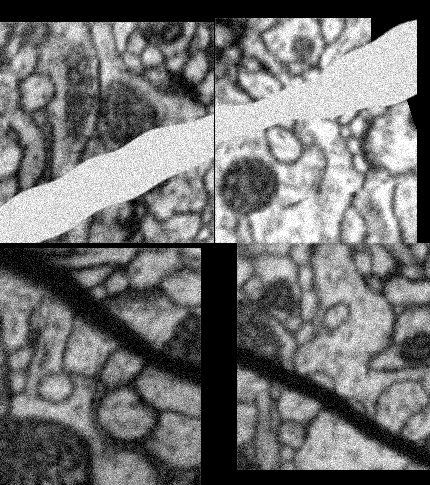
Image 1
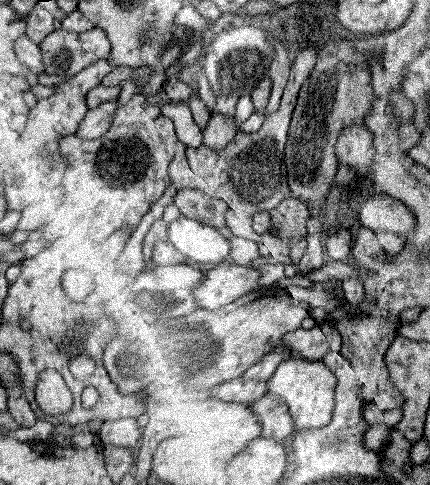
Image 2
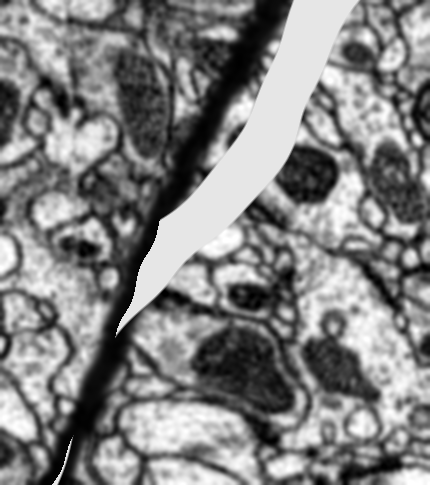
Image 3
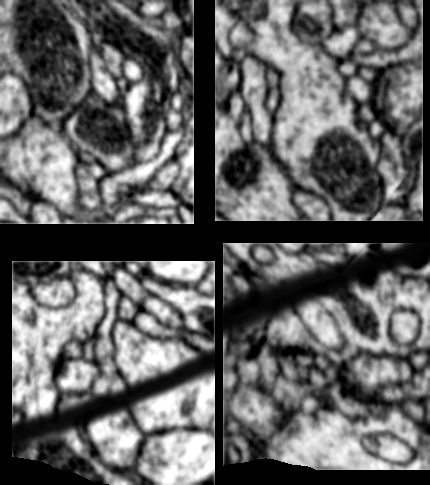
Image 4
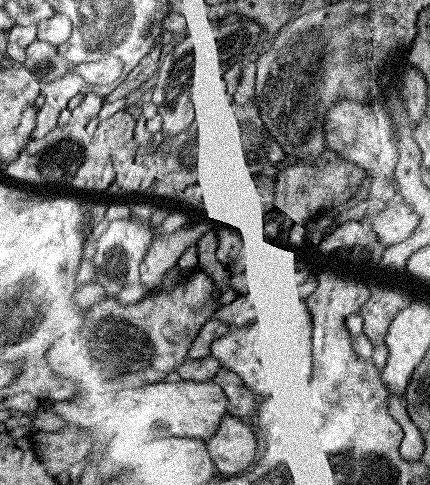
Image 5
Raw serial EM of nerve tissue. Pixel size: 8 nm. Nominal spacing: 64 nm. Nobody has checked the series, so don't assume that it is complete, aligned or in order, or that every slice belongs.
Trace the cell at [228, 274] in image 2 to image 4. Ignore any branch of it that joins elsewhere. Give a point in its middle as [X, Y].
[167, 315]

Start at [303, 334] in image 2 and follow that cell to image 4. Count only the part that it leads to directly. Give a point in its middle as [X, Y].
[80, 375]

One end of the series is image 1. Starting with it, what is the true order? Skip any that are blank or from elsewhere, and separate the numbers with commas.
1, 2, 3, 5, 4

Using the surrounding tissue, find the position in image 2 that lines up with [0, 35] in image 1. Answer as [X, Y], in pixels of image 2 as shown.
[402, 78]

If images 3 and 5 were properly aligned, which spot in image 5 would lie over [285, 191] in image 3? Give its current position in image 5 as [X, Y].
[76, 178]

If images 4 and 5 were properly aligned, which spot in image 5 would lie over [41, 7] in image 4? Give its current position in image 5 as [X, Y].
[302, 35]

